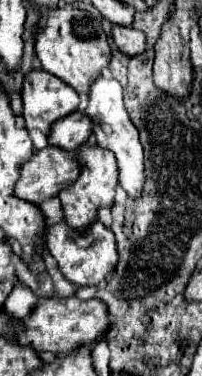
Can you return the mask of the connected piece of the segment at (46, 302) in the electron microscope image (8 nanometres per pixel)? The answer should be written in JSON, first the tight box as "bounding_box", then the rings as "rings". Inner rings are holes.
{"bounding_box":[18,296,108,354],"rings":[[[52,296],[52,298],[40,298],[34,310],[18,322],[22,324],[22,336],[18,336],[22,344],[32,344],[36,352],[60,354],[60,352],[72,352],[80,346],[90,348],[92,340],[102,330],[108,328],[108,310],[106,304],[96,298],[82,302],[76,296],[68,296],[68,298]]]}

